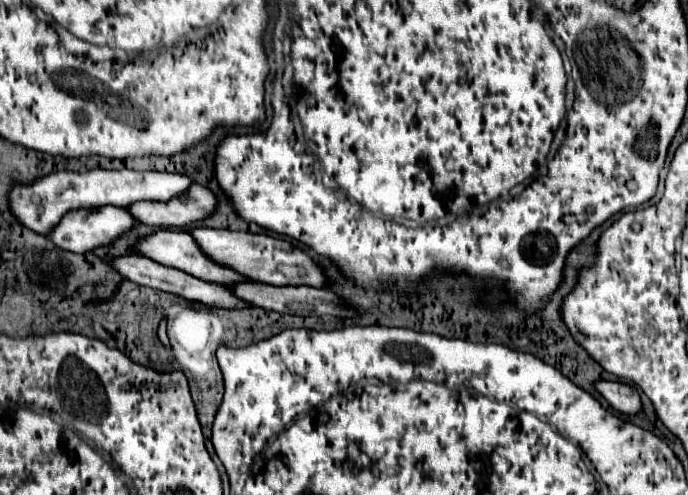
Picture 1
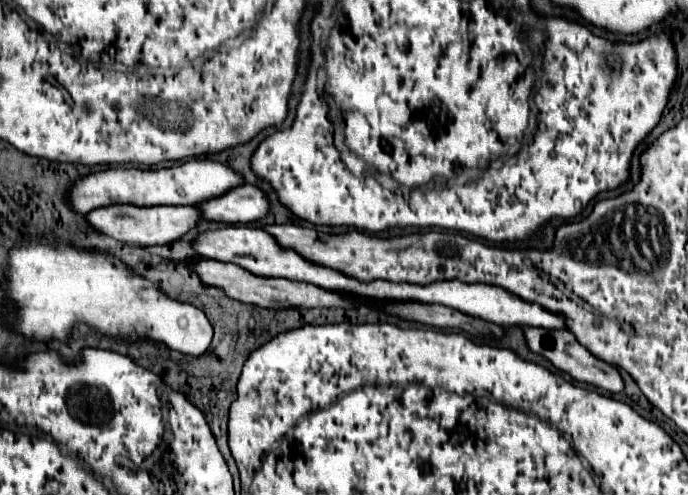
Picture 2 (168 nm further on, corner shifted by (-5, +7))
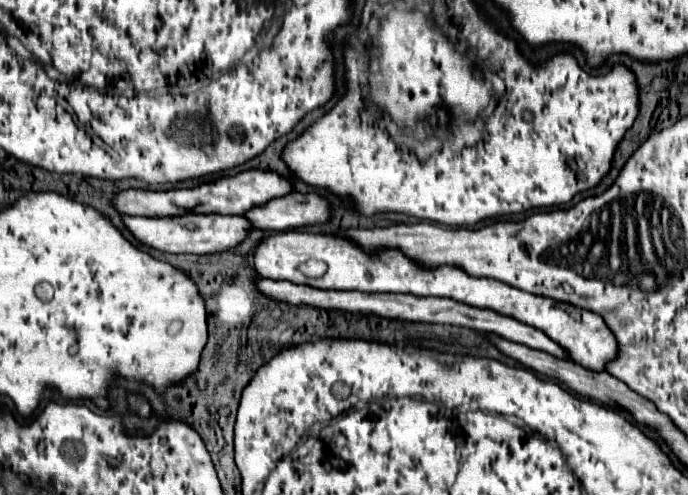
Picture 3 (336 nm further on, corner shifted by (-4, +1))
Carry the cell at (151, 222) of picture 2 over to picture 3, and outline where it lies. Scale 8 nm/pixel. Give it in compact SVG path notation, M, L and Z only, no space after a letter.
M182 214L182 216L164 216L164 218L140 218L140 216L122 216L126 230L140 242L160 252L170 254L212 254L230 250L240 244L246 234L252 230L250 222L244 222L242 216L222 216L222 214Z

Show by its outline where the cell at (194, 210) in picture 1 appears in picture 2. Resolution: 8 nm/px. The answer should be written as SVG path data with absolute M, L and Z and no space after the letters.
M239 186L199 206L207 220L227 224L249 224L269 214L269 198L257 186Z

